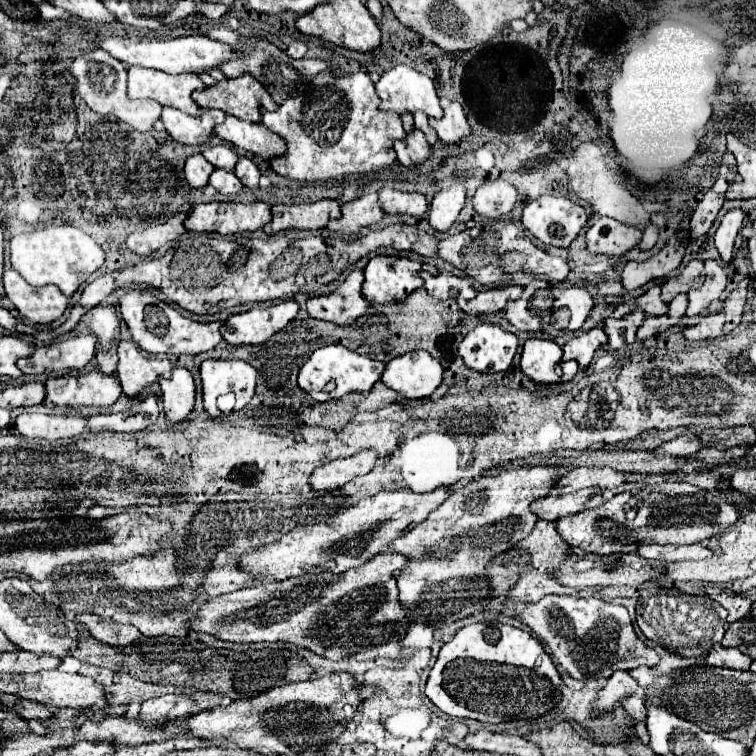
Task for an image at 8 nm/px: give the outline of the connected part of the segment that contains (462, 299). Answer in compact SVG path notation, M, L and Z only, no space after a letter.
M469 284L463 286L463 290L457 294L459 308L471 314L491 314L497 310L503 310L509 300L515 300L519 296L521 286L503 286L503 288L487 288L479 290L473 298L469 298Z

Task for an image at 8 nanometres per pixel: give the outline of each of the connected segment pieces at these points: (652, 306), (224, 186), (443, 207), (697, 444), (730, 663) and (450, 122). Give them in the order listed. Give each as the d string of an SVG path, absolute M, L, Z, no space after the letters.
M653 284L645 294L635 298L635 306L643 310L647 316L661 316L663 312L667 312L667 304L661 300L659 284Z
M215 168L213 174L209 176L209 184L215 190L219 190L219 192L223 192L227 196L233 196L233 194L237 194L243 188L243 184L237 180L235 172L225 170L225 168Z
M457 180L433 196L429 206L429 224L439 232L449 230L449 226L455 222L463 206L465 206L465 186L461 180Z
M683 434L683 436L677 436L673 440L667 440L663 442L655 452L657 454L671 454L671 456L693 456L697 454L699 450L703 448L703 442L697 434Z
M713 648L705 660L709 666L725 666L735 670L749 670L751 666L751 658L737 648Z
M441 98L441 108L443 108L443 118L439 120L429 118L429 124L435 128L435 132L443 142L457 144L461 138L465 138L471 132L465 112L459 102L447 98Z

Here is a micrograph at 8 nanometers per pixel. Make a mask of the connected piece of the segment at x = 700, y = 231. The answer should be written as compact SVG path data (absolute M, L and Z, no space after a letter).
M723 160L723 166L721 166L721 172L719 172L719 178L717 182L711 186L711 190L699 200L693 216L691 216L691 236L697 238L697 236L703 236L707 234L707 230L711 228L713 220L717 218L717 212L721 210L723 202L725 202L725 192L727 192L727 186L735 180L735 174L731 172L733 168L733 162L729 164L727 160Z

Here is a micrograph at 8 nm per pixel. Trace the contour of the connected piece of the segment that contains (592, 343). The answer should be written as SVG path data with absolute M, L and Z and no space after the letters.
M597 324L589 332L579 332L575 334L565 346L563 346L563 360L577 360L579 366L589 366L595 350L607 342L607 334Z

